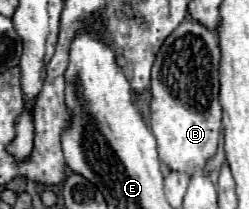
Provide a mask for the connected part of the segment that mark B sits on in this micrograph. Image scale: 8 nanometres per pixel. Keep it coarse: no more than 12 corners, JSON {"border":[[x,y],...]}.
{"border":[[184,20],[156,54],[150,128],[192,172],[222,124],[218,36]]}

